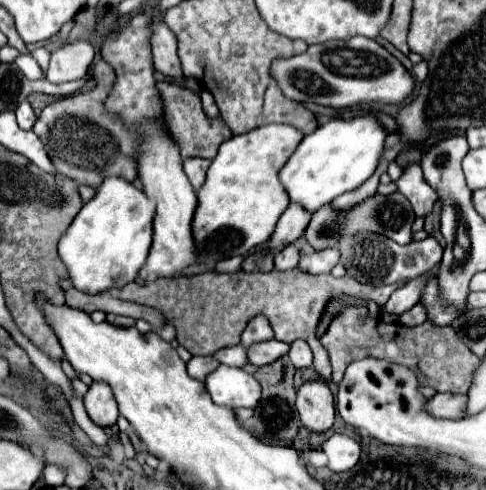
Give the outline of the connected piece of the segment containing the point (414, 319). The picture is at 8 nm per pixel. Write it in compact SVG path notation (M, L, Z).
M418 303L414 309L400 315L400 323L404 323L404 325L420 325L424 321L426 321L426 309L422 303Z

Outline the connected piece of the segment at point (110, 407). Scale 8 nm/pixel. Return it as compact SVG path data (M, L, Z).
M94 381L84 397L84 407L94 423L100 427L112 427L118 419L118 405L112 389L106 383Z

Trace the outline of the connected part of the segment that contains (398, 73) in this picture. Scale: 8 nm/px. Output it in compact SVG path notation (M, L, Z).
M352 37L348 41L326 41L310 45L304 53L290 59L276 59L270 67L282 93L292 101L312 101L328 107L352 105L392 105L404 101L412 89L414 79L402 63L390 55L382 45L366 37Z

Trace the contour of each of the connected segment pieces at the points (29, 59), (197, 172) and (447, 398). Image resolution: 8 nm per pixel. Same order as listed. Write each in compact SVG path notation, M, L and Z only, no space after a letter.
M24 53L24 55L20 55L14 63L24 71L24 75L26 75L28 79L40 79L40 77L42 77L42 71L40 71L40 67L38 67L38 63L34 61L32 55Z
M186 159L184 161L184 173L188 175L188 179L196 191L202 187L208 167L210 167L208 159Z
M438 393L428 401L428 413L434 417L446 419L464 419L466 417L466 395Z

